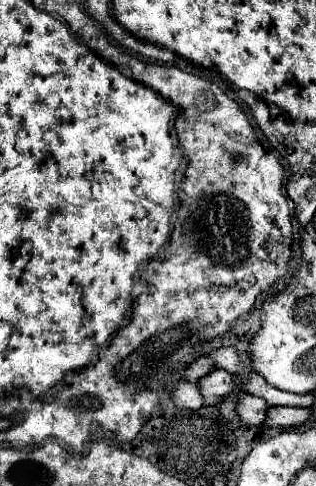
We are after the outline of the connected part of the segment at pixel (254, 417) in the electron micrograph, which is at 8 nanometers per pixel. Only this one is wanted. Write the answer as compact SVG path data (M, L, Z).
M241 393L237 401L237 411L239 411L239 419L243 419L245 425L263 425L267 405L261 397Z

